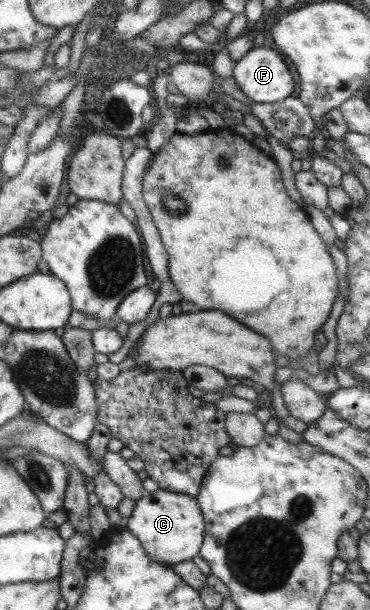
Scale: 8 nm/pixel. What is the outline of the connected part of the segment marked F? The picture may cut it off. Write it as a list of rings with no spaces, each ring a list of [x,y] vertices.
[[[260,46],[252,48],[248,53],[234,64],[232,77],[240,91],[252,102],[257,104],[272,104],[289,98],[296,82],[286,66],[284,57],[275,50]]]

